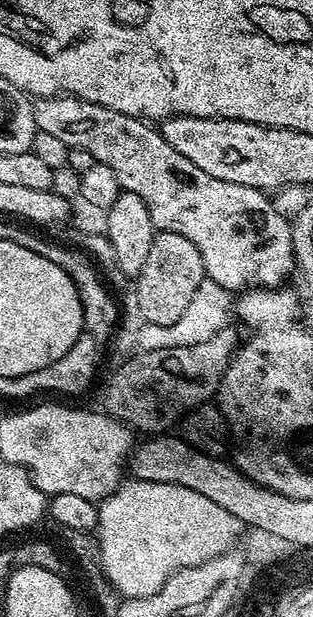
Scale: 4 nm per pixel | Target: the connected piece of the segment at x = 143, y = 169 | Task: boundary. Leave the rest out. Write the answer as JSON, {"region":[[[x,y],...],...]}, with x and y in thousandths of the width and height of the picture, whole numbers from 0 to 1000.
{"region":[[[214,152],[118,160],[102,177],[118,214],[147,212],[166,222],[182,222],[217,241],[288,243],[307,264],[351,269],[351,276],[364,276],[364,284],[377,287],[387,306],[435,314],[463,327],[502,376],[581,379],[581,386],[620,392],[633,412],[645,412],[645,431],[661,452],[696,457],[696,464],[744,476],[799,467],[888,467],[923,459],[920,446],[933,434],[939,441],[930,368],[907,366],[869,376],[866,366],[843,363],[827,376],[812,365],[792,363],[792,344],[872,342],[872,326],[859,319],[853,324],[843,319],[853,316],[834,306],[773,301],[760,295],[709,295],[709,288],[681,288],[658,282],[658,276],[633,276],[633,269],[620,269],[607,256],[569,250],[569,243],[556,243],[556,237],[543,237],[482,199],[377,178],[351,178],[339,172],[313,172],[284,162],[256,162],[246,156]]]}

